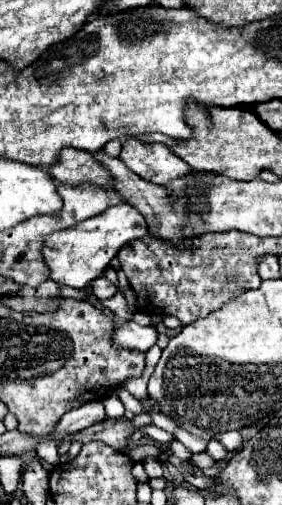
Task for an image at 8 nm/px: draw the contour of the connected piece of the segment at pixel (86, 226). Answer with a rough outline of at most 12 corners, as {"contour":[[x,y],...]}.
{"contour":[[127,202],[45,240],[51,280],[81,290],[147,234]]}

